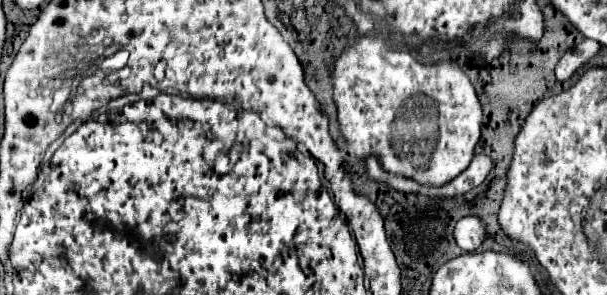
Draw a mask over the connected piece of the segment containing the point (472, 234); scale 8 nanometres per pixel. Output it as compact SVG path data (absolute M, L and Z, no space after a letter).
M467 216L467 218L457 222L457 226L455 226L455 242L457 242L457 246L461 250L475 252L481 246L483 240L485 240L485 228L483 228L479 218Z

